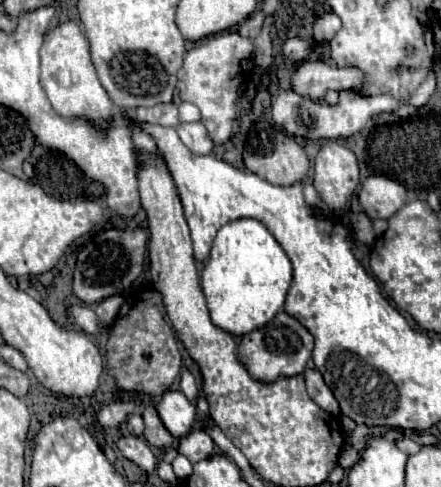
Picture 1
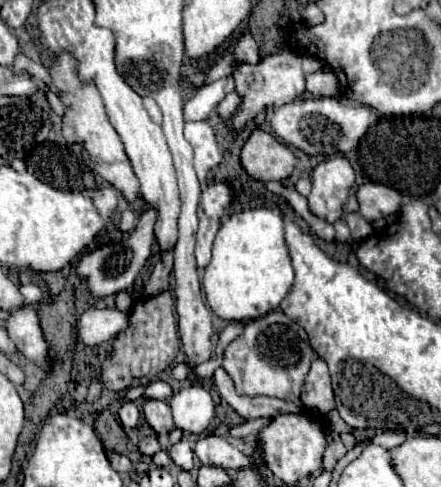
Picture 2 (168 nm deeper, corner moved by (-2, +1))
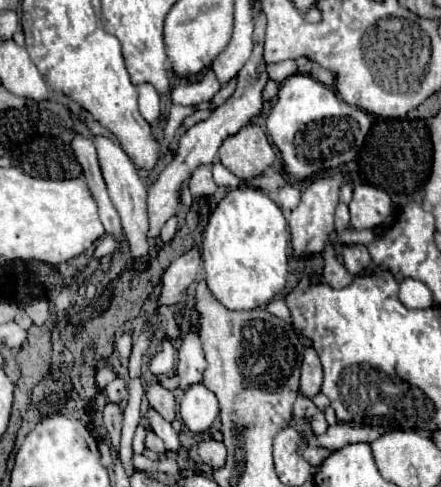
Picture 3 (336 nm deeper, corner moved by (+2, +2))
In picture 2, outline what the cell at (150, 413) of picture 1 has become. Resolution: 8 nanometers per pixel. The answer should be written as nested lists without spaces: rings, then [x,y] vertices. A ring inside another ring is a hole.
[[[157,399],[145,401],[143,413],[145,413],[147,423],[153,427],[153,431],[157,435],[167,435],[175,429],[171,413],[169,413],[169,405],[165,401],[157,401]]]

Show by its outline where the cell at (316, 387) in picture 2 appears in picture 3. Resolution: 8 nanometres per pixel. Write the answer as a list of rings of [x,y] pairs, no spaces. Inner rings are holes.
[[[309,346],[305,350],[303,366],[301,366],[301,392],[309,398],[313,398],[321,390],[321,380],[323,380],[323,368],[319,362],[317,352]]]

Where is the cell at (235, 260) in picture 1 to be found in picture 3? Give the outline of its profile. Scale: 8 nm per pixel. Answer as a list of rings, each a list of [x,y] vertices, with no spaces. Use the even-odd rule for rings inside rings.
[[[233,188],[213,208],[203,232],[201,256],[211,294],[229,310],[253,310],[273,300],[287,284],[287,220],[261,188]]]

